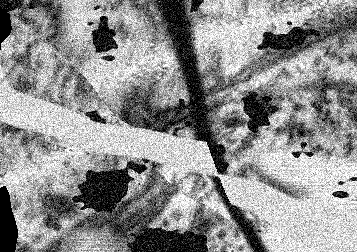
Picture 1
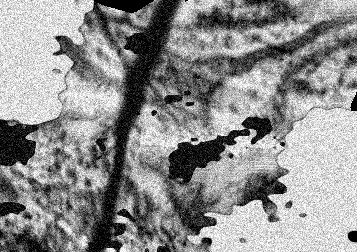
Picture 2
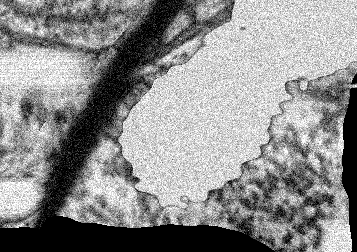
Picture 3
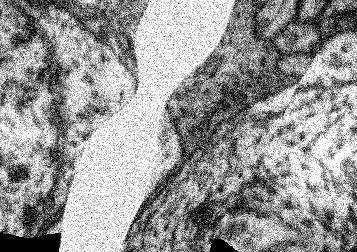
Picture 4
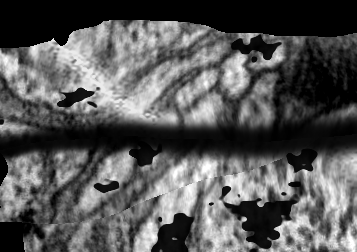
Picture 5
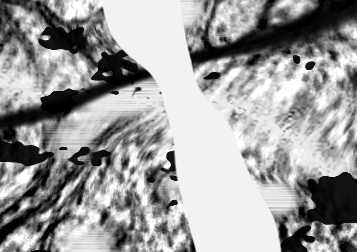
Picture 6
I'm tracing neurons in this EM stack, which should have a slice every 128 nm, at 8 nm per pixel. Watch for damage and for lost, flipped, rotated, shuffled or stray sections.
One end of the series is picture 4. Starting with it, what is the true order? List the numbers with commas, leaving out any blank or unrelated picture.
4, 6, 3, 2, 1, 5

